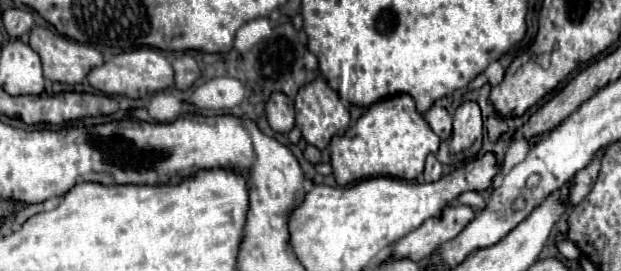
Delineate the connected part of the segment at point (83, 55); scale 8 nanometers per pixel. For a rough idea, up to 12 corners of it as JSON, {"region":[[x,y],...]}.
{"region":[[34,27],[44,77],[82,83],[104,65],[97,47]]}

